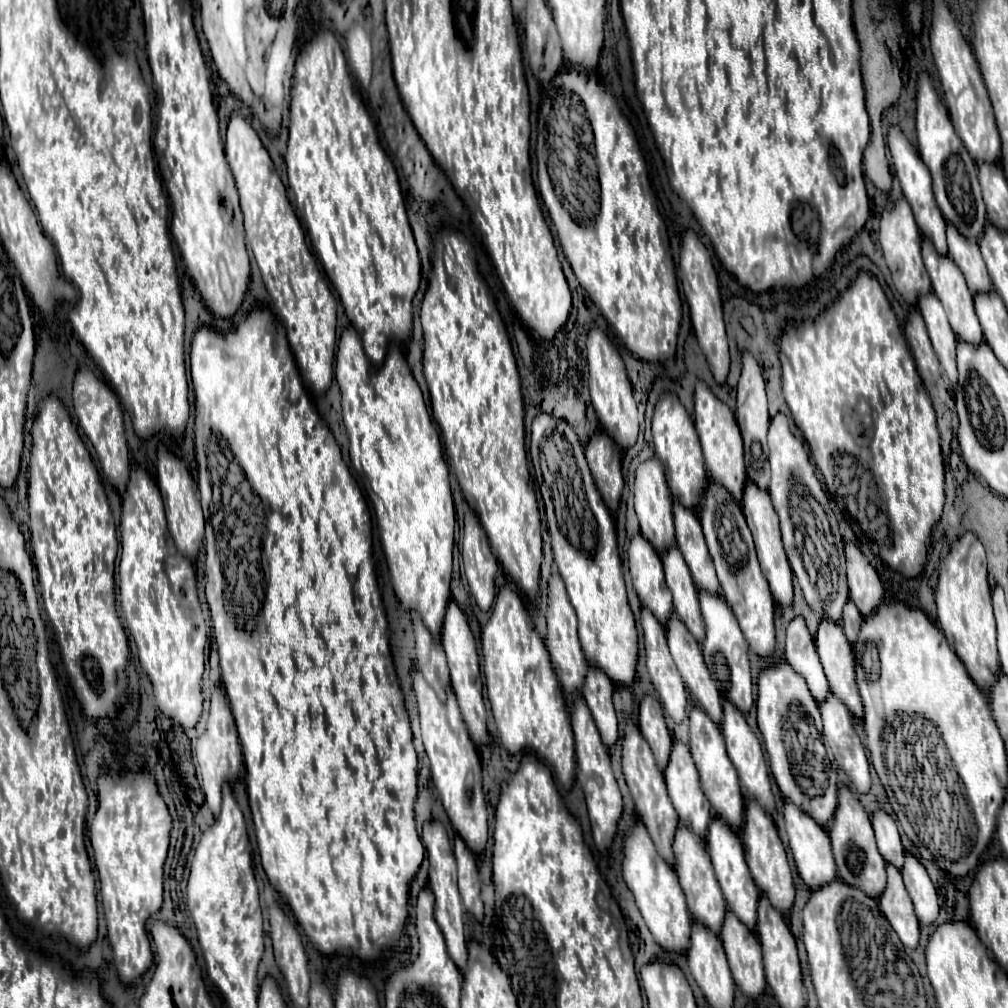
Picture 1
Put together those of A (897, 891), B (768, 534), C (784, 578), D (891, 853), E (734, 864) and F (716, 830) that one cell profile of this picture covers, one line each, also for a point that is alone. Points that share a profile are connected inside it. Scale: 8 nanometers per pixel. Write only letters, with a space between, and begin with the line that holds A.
A
B C
D
E F

